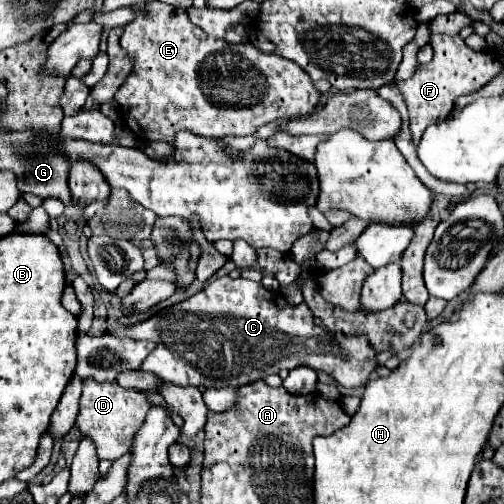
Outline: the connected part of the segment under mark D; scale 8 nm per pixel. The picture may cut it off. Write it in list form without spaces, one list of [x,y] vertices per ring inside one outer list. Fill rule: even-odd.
[[[85,379],[77,427],[85,437],[93,439],[99,459],[115,461],[131,449],[133,437],[143,425],[149,409],[151,403],[147,401],[147,393],[139,393],[135,389],[123,389],[117,383],[99,383],[95,379]]]

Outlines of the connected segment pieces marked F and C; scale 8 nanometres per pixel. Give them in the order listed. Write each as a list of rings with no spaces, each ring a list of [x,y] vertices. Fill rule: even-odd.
[[[433,35],[429,39],[429,45],[433,47],[433,61],[427,65],[421,65],[411,79],[397,83],[407,101],[407,109],[409,109],[409,117],[411,117],[411,135],[413,135],[415,145],[419,143],[427,125],[447,119],[457,97],[479,91],[481,87],[485,87],[493,77],[497,77],[503,71],[503,65],[495,53],[473,51],[465,45],[465,41],[459,35],[455,35],[455,37]]]
[[[229,275],[217,277],[211,281],[203,291],[189,297],[183,303],[177,303],[173,307],[163,309],[155,317],[127,329],[115,329],[113,335],[117,337],[133,337],[133,339],[149,339],[155,341],[155,351],[143,361],[141,371],[157,375],[161,381],[169,381],[175,385],[195,385],[195,387],[241,387],[259,379],[265,379],[267,375],[279,373],[281,369],[295,369],[301,365],[307,365],[315,371],[323,369],[327,375],[331,375],[341,387],[361,387],[369,381],[371,373],[379,367],[377,353],[369,345],[365,337],[341,337],[339,341],[329,335],[327,329],[313,323],[313,315],[307,309],[307,305],[291,307],[285,303],[281,293],[273,293],[265,289],[261,283],[249,281],[249,279],[231,279]]]

